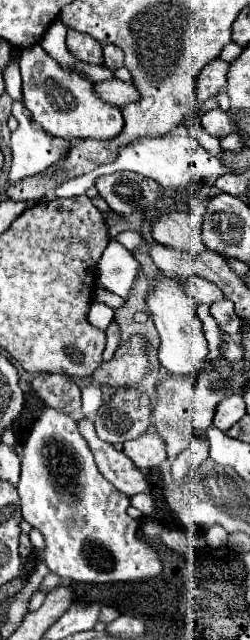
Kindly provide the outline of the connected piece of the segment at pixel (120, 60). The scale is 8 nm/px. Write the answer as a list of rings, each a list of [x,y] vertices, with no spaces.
[[[106,45],[104,47],[104,65],[108,69],[112,69],[112,71],[122,67],[124,65],[124,53],[122,53],[122,49],[116,47],[116,45]]]

